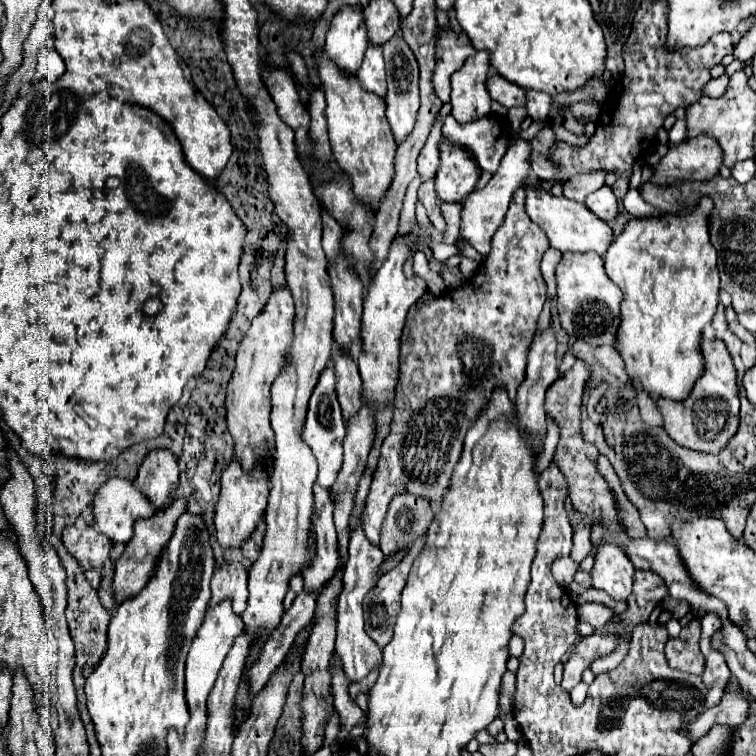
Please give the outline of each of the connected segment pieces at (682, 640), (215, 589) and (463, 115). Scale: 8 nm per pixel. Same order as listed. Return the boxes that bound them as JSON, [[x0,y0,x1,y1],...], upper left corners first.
[[666,620,704,674],[208,562,248,614],[452,50,490,124]]

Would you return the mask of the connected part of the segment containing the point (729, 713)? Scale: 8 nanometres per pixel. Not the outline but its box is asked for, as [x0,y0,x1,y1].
[688,678,752,740]

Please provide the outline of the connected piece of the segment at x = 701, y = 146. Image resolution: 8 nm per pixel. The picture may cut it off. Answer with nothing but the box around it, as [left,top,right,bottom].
[654,136,724,184]

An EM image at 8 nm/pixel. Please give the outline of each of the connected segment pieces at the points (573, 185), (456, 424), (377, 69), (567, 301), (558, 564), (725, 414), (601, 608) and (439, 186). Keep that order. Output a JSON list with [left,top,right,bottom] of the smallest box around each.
[[564,172,606,202],[364,188,550,544],[358,44,386,96],[556,252,620,346],[551,558,579,587],[656,340,740,454],[578,602,616,628],[436,140,480,202]]

